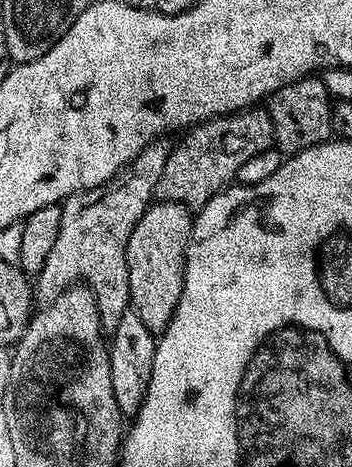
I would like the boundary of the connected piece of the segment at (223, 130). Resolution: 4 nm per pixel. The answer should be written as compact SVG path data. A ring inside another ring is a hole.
M244 110L230 116L218 116L216 120L205 120L194 125L184 136L187 137L179 145L176 143L172 147L165 170L161 170L155 195L159 200L175 200L192 210L204 208L209 198L235 180L237 170L241 170L244 162L275 142L273 122L263 110Z

